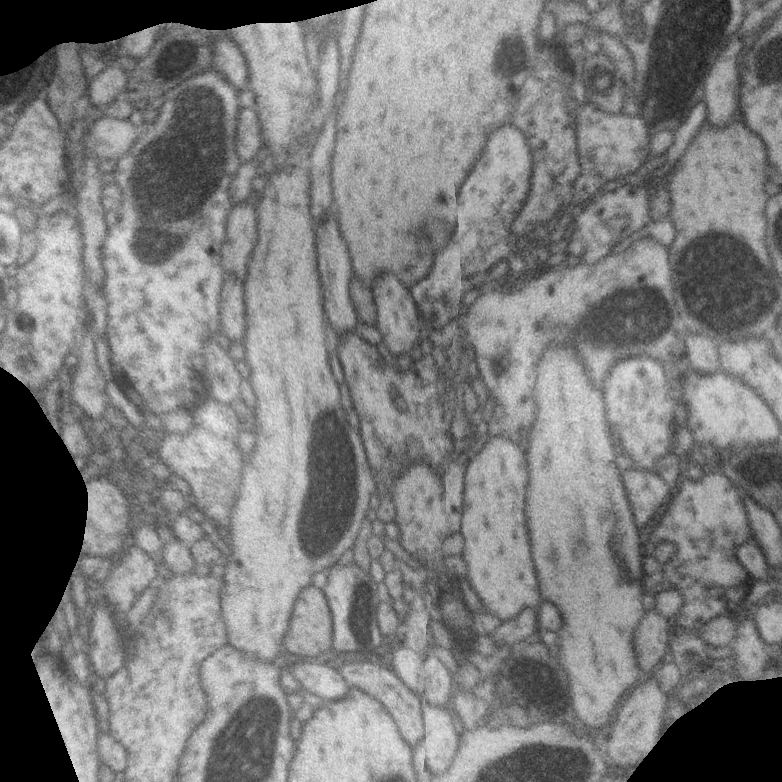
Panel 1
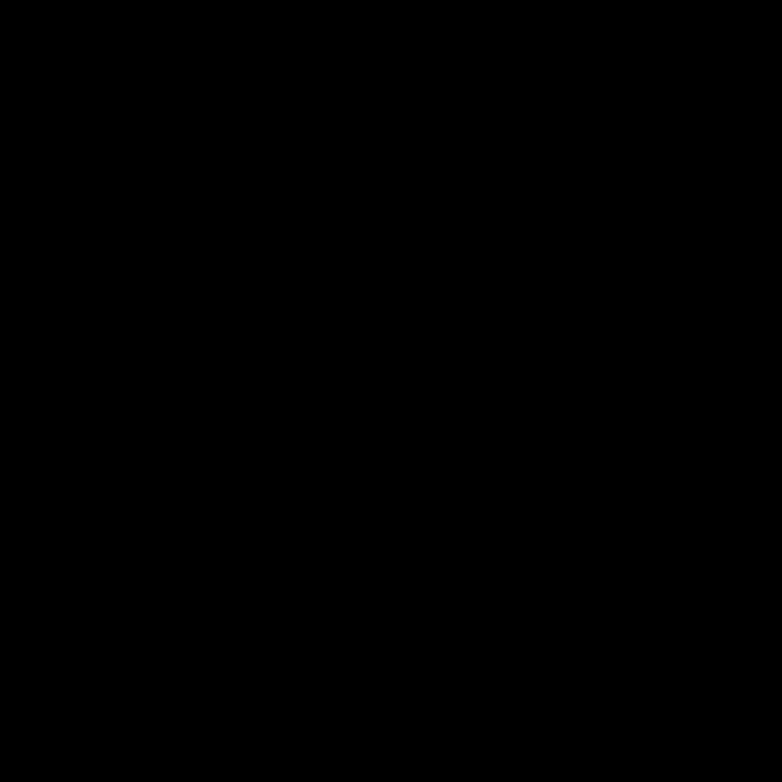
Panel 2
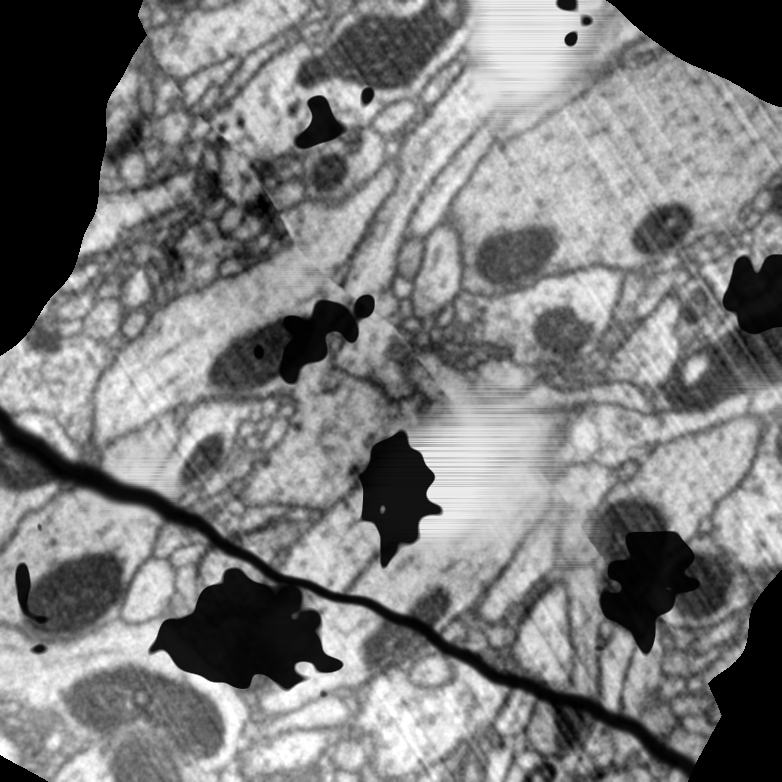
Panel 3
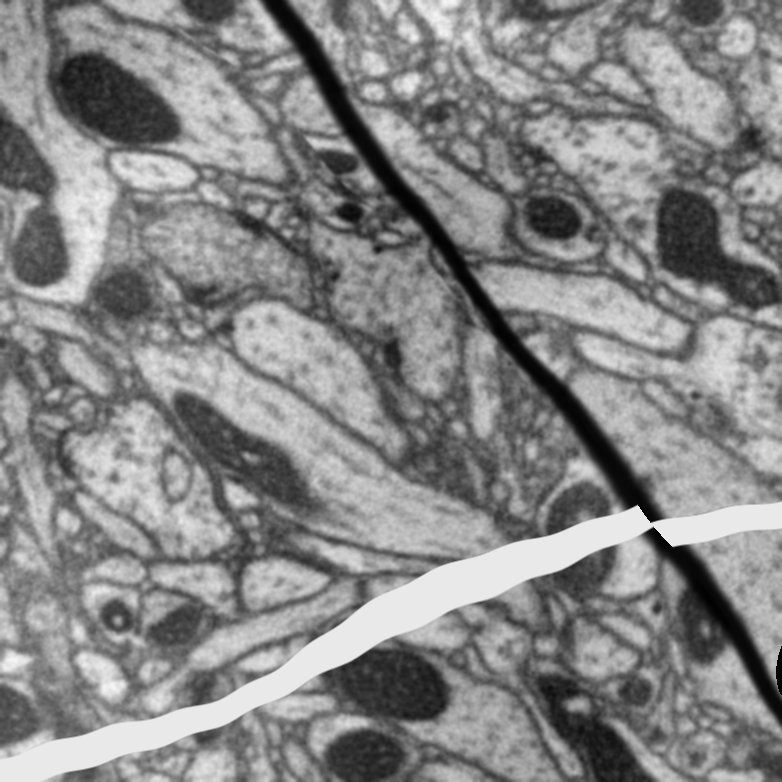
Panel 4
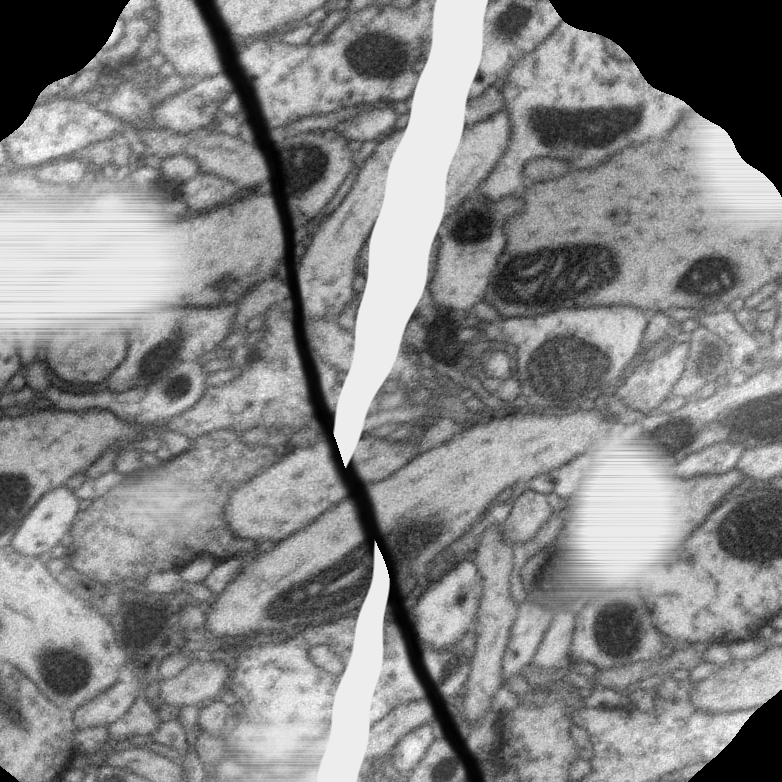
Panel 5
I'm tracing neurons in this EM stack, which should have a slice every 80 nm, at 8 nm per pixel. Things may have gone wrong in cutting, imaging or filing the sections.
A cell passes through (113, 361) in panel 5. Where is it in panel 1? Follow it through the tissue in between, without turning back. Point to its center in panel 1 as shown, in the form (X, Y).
(309, 637)

